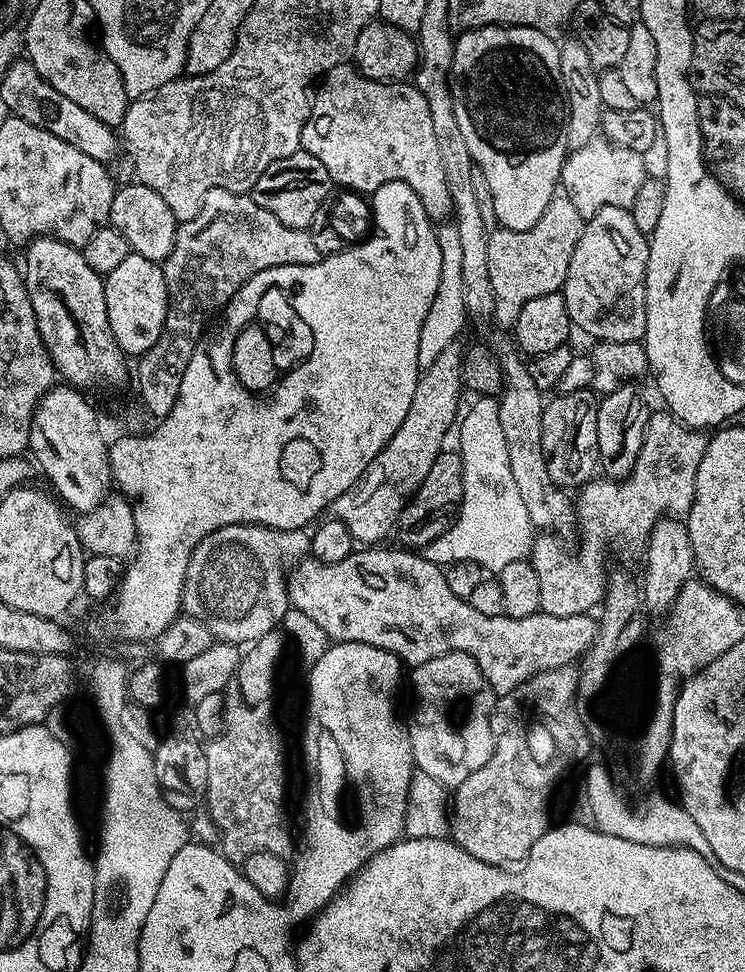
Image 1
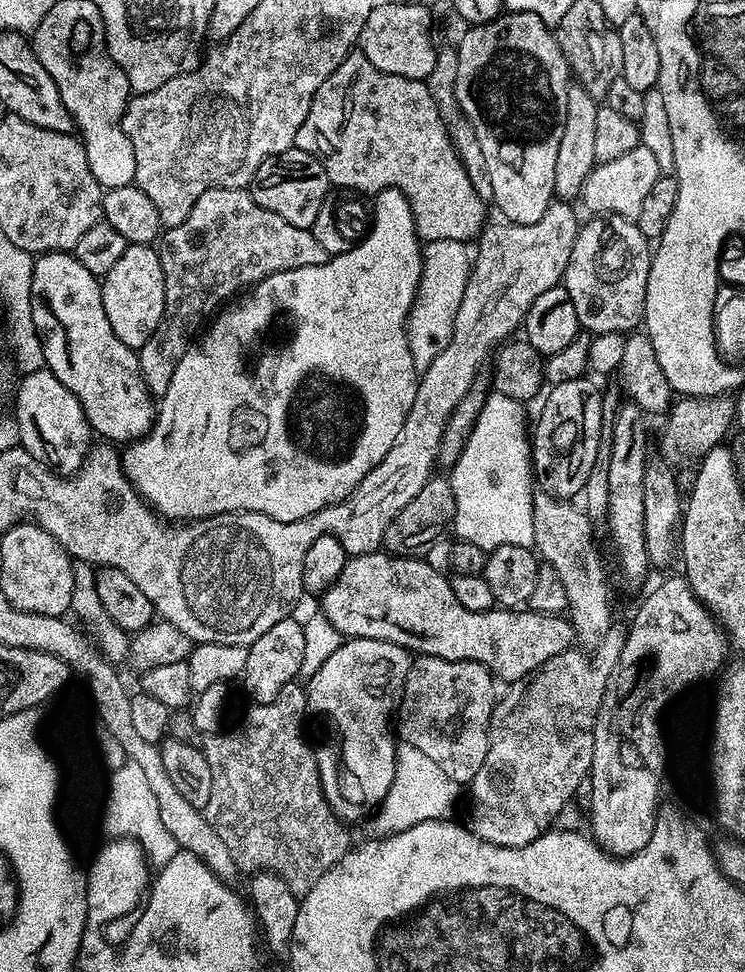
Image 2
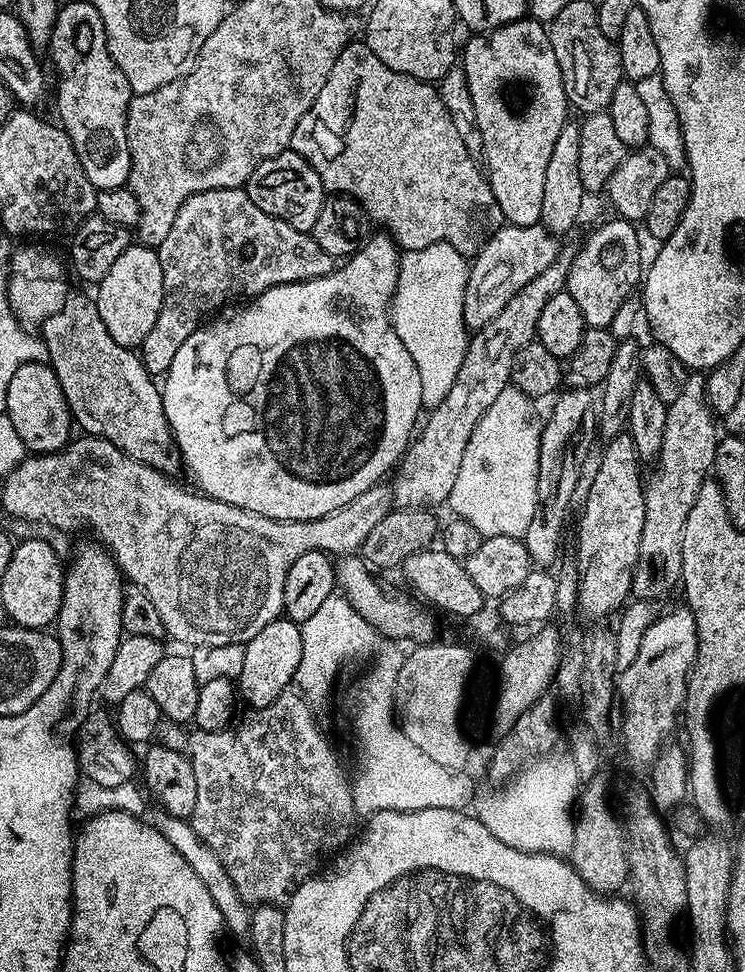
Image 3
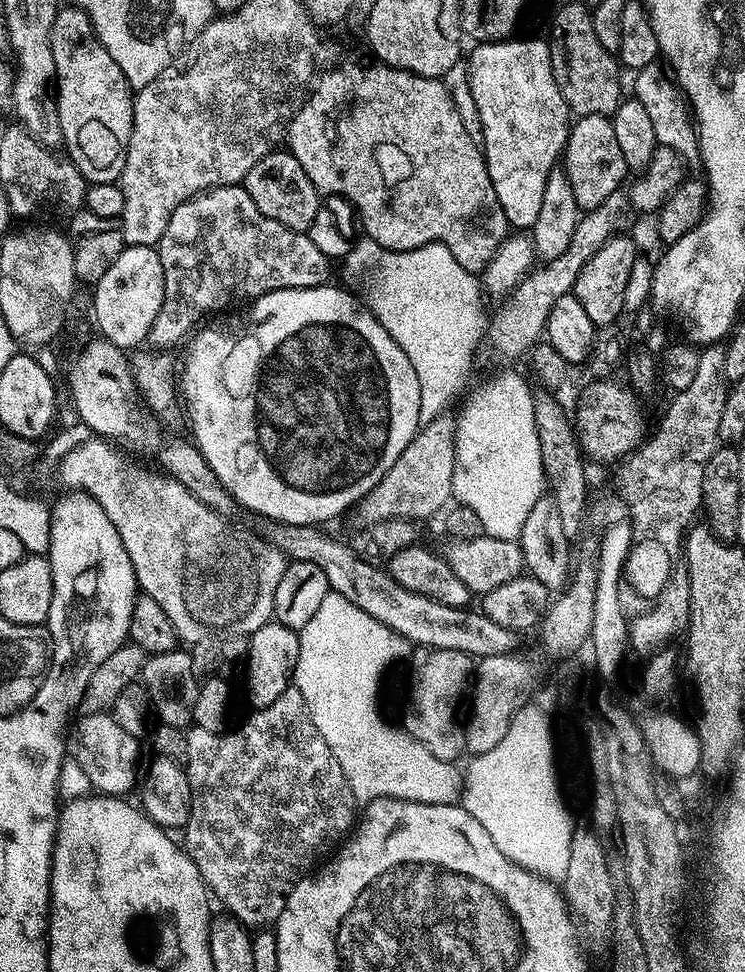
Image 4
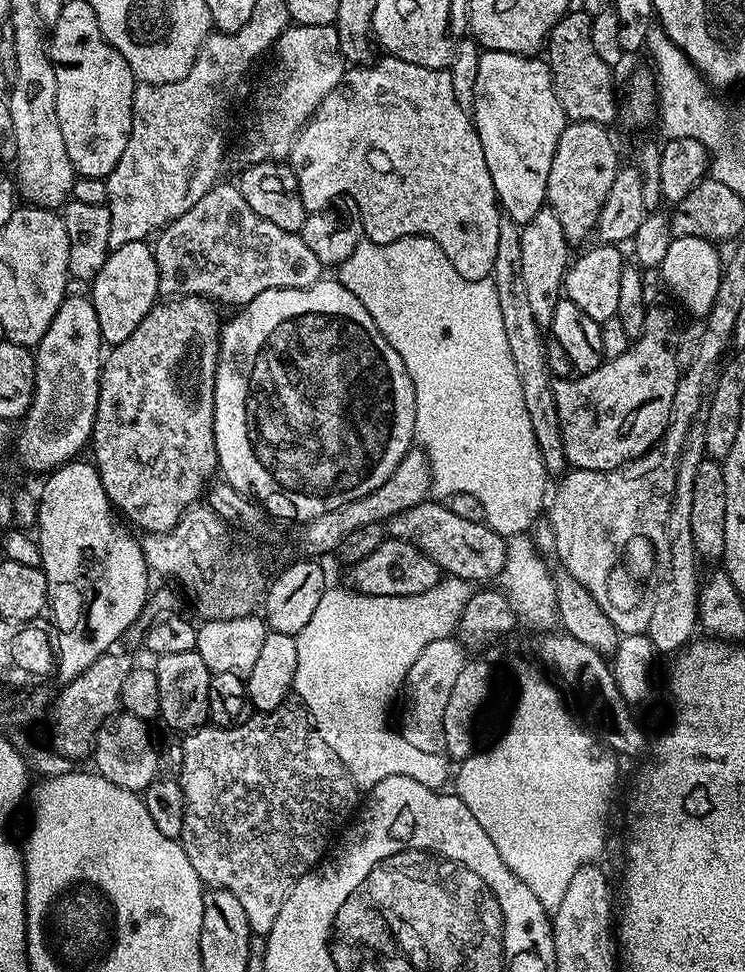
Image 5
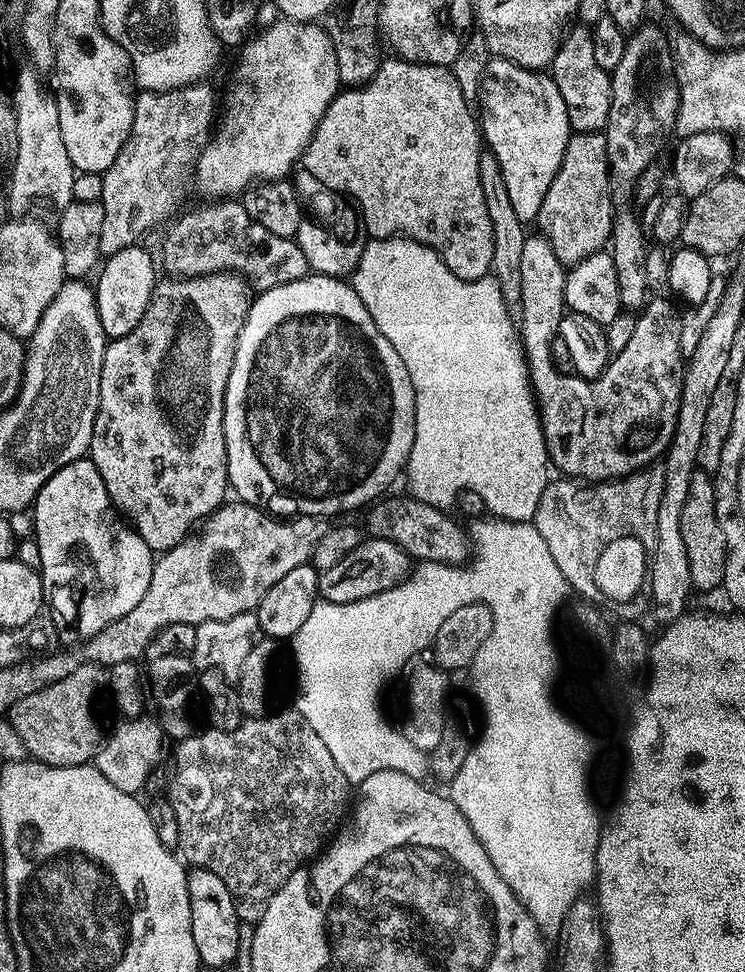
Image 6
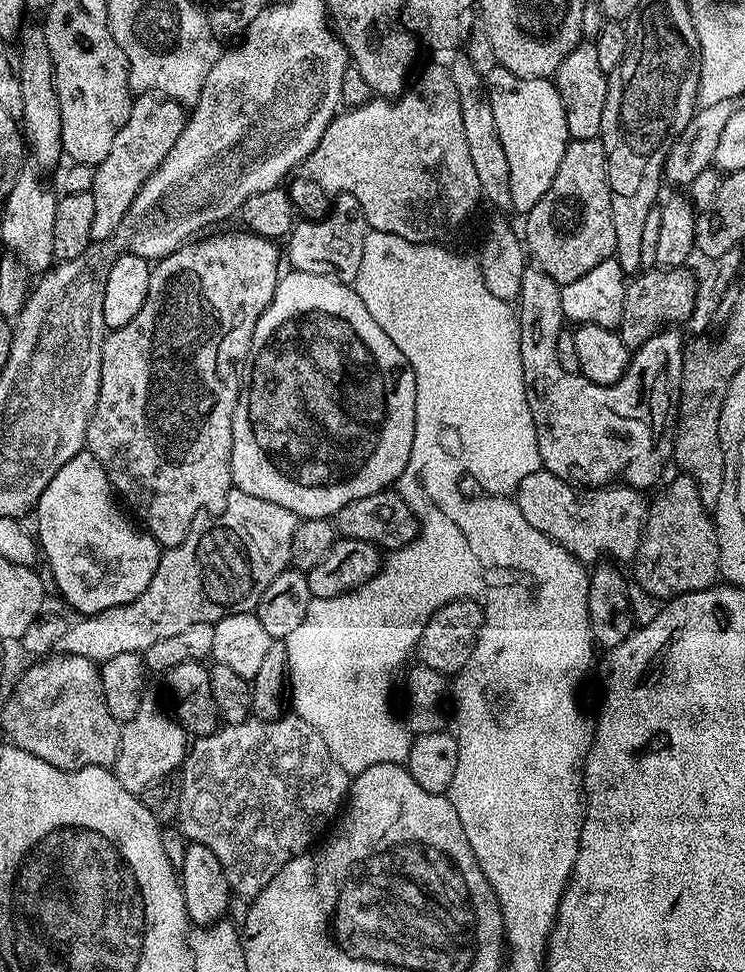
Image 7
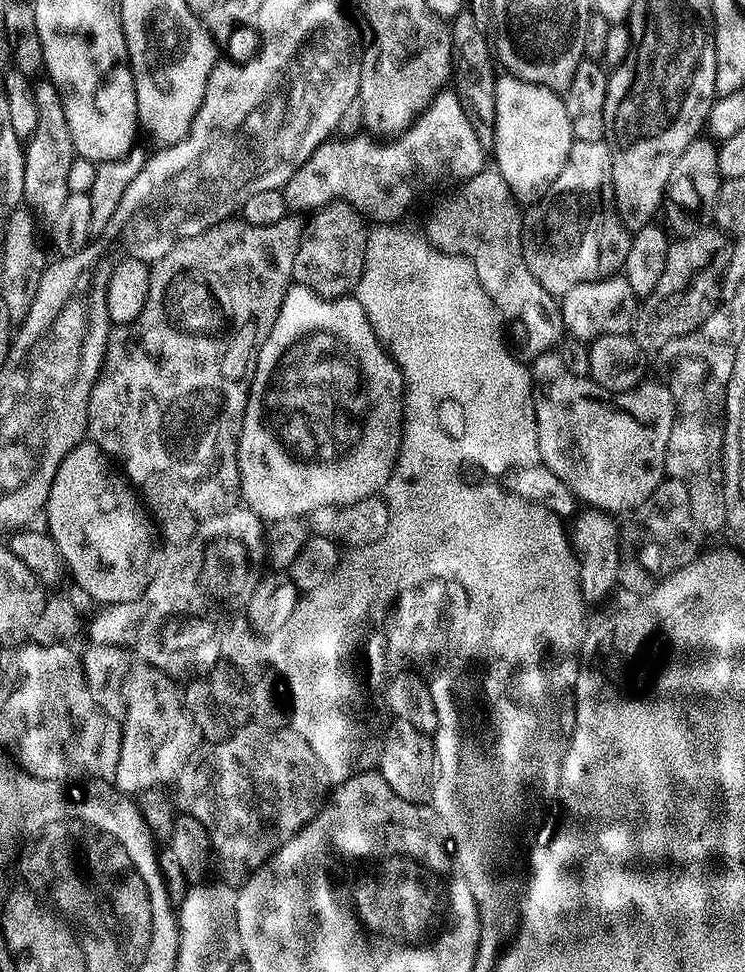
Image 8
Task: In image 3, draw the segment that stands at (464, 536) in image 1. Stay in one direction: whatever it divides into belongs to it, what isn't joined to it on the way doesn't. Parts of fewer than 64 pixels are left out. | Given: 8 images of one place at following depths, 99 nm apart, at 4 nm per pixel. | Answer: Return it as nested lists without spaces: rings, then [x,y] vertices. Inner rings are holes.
[[[507,387],[479,420],[462,456],[448,506],[457,517],[475,526],[484,538],[521,537],[537,505],[541,421],[526,394]]]

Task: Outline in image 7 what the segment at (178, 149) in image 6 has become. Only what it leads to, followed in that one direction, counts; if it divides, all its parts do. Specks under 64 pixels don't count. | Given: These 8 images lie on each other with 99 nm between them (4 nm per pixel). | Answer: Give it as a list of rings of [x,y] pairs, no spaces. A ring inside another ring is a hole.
[[[140,94],[133,99],[130,118],[122,130],[118,130],[114,142],[110,146],[110,154],[102,158],[100,164],[95,165],[94,186],[92,187],[92,197],[94,198],[94,226],[91,227],[93,241],[103,242],[119,233],[126,217],[131,213],[134,205],[141,199],[140,191],[142,186],[162,166],[166,154],[174,150],[174,144],[184,130],[186,123],[185,105],[179,104],[177,100],[169,100],[159,94]]]

